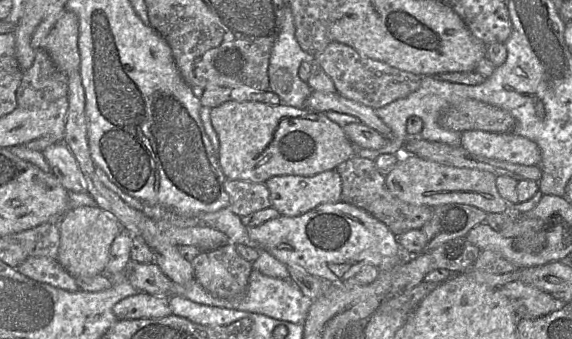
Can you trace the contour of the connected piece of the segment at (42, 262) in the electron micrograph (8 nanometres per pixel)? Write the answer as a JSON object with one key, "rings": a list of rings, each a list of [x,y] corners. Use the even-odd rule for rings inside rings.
{"rings":[[[30,257],[23,261],[16,269],[26,277],[38,282],[69,292],[79,290],[75,278],[61,266],[58,259]]]}

